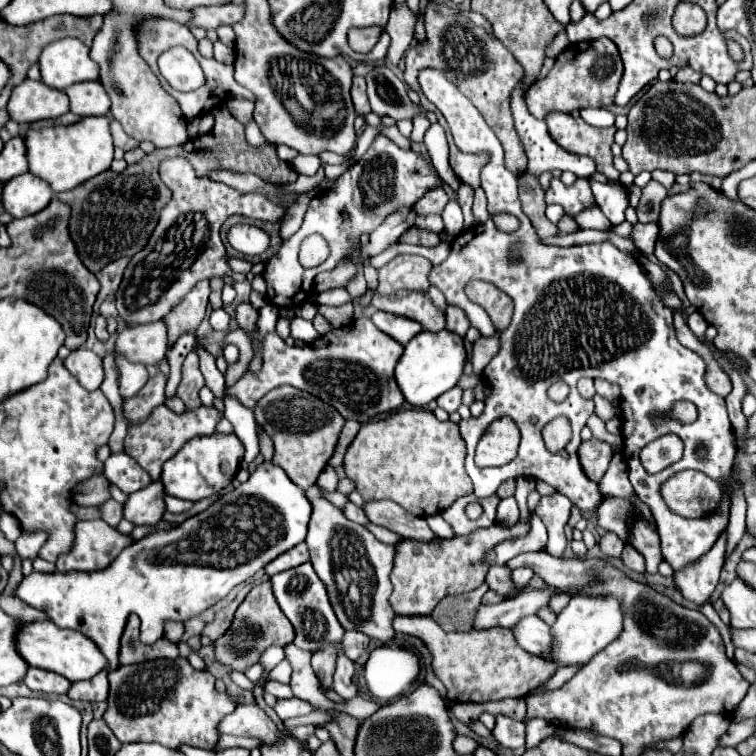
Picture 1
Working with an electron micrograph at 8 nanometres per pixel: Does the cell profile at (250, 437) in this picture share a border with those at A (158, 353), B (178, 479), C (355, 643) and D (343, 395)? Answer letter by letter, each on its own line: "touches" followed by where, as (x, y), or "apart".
A: apart
B: touches (242, 443)
C: apart
D: touches (239, 402)

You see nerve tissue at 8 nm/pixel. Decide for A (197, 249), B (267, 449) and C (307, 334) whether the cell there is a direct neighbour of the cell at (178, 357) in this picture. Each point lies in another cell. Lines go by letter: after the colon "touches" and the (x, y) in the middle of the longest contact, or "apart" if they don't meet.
A: apart
B: apart
C: apart

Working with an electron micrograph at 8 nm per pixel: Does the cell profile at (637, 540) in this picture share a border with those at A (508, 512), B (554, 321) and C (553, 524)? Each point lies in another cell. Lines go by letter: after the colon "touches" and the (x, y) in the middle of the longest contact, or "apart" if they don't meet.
A: apart
B: touches (660, 541)
C: apart

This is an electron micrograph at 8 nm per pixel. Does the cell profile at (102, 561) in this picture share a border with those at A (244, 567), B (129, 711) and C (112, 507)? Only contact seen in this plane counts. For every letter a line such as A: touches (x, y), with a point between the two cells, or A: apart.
A: touches (96, 570)
B: apart
C: touches (108, 523)

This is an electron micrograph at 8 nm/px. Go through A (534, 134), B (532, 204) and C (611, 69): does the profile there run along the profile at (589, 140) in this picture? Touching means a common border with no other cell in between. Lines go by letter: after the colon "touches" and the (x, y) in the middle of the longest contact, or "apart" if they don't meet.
A: touches (566, 149)
B: apart
C: touches (556, 111)

